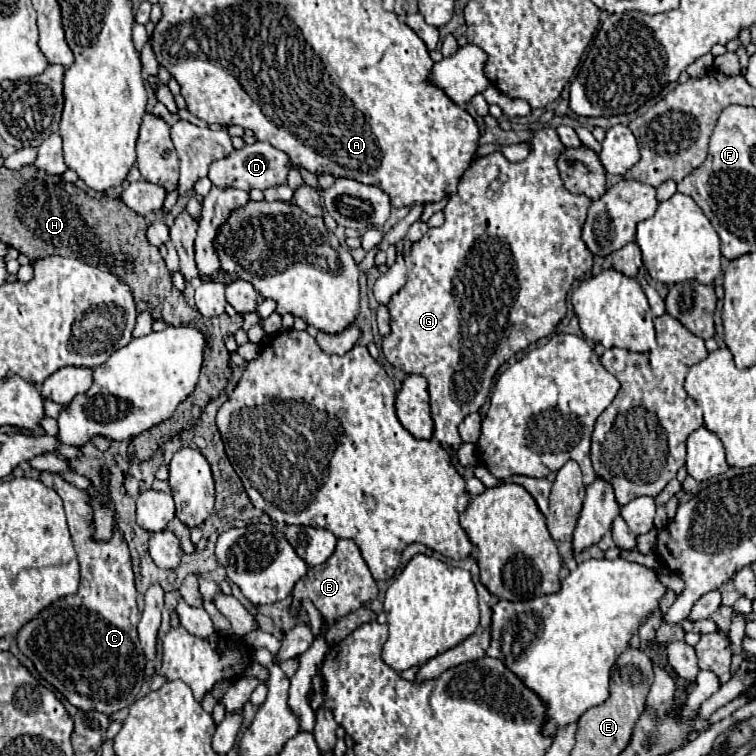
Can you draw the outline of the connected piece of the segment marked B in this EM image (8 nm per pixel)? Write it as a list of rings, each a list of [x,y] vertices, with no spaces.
[[[339,539],[337,547],[333,551],[333,555],[317,567],[311,567],[307,571],[305,577],[301,577],[301,581],[297,581],[297,585],[293,587],[293,603],[291,603],[291,613],[297,615],[297,609],[301,607],[303,601],[311,601],[317,611],[321,613],[323,621],[331,627],[339,617],[361,609],[363,605],[367,605],[369,601],[373,601],[377,597],[377,583],[371,577],[371,571],[367,567],[367,563],[361,557],[359,547],[349,541],[349,539]]]

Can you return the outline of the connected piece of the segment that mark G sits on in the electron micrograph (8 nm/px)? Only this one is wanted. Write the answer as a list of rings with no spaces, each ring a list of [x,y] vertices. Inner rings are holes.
[[[551,127],[539,129],[535,131],[533,139],[531,139],[531,151],[529,155],[519,161],[519,163],[511,163],[503,157],[503,153],[491,153],[487,157],[477,159],[463,175],[457,193],[453,193],[453,197],[449,199],[447,207],[443,209],[445,213],[445,223],[441,227],[433,227],[429,229],[417,243],[411,245],[411,249],[405,253],[405,263],[407,263],[407,283],[401,287],[399,293],[395,293],[389,301],[389,313],[391,313],[391,335],[383,339],[383,355],[385,359],[407,373],[415,373],[415,375],[423,375],[429,383],[429,395],[431,395],[431,415],[433,415],[433,423],[435,423],[435,439],[451,449],[459,449],[461,445],[461,437],[459,437],[459,423],[465,415],[479,411],[479,407],[485,403],[491,385],[493,385],[493,377],[497,373],[497,369],[511,359],[517,351],[527,349],[529,345],[537,343],[539,339],[547,337],[557,323],[565,317],[567,311],[567,291],[571,289],[573,281],[583,277],[587,271],[591,271],[593,267],[593,255],[589,253],[589,249],[585,247],[583,239],[581,239],[581,231],[583,231],[583,223],[587,219],[587,209],[591,205],[591,199],[585,195],[573,195],[565,189],[559,169],[557,169],[557,157],[561,155],[561,149],[565,149],[565,145],[561,145],[561,139],[557,137],[557,131]]]

